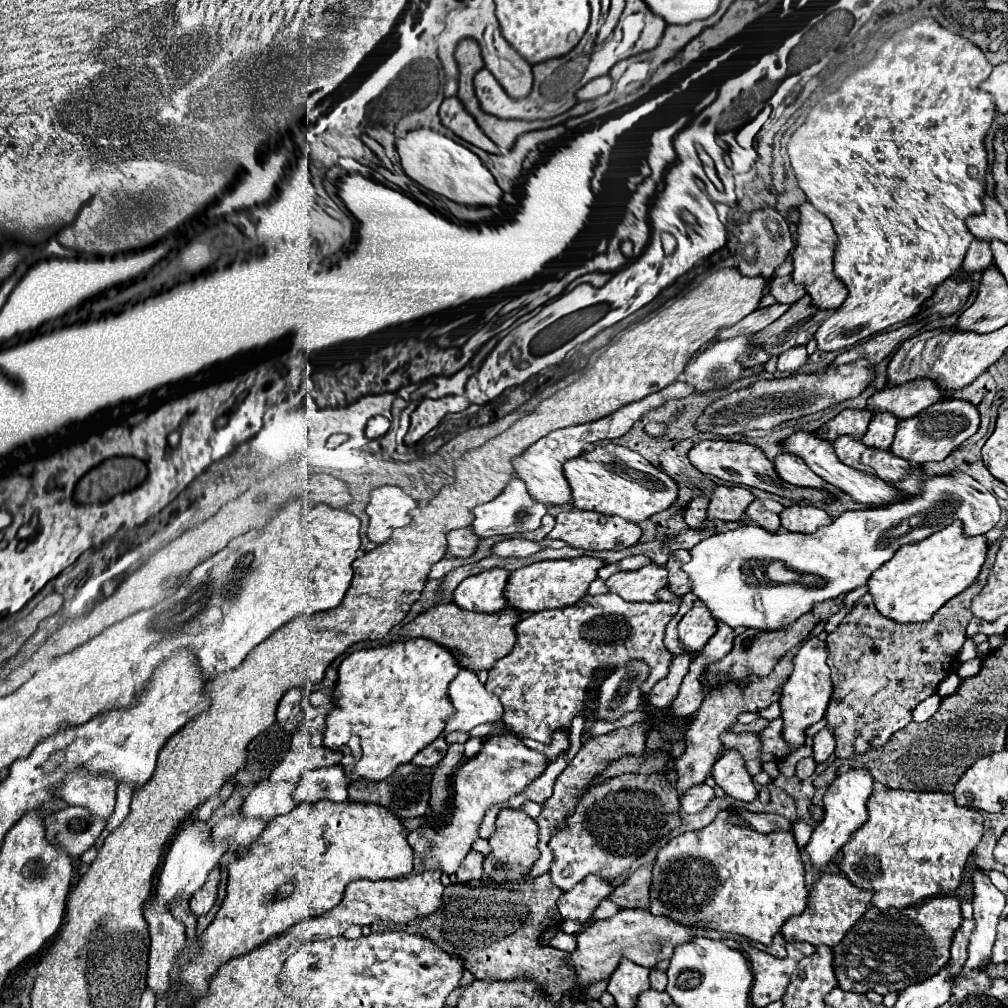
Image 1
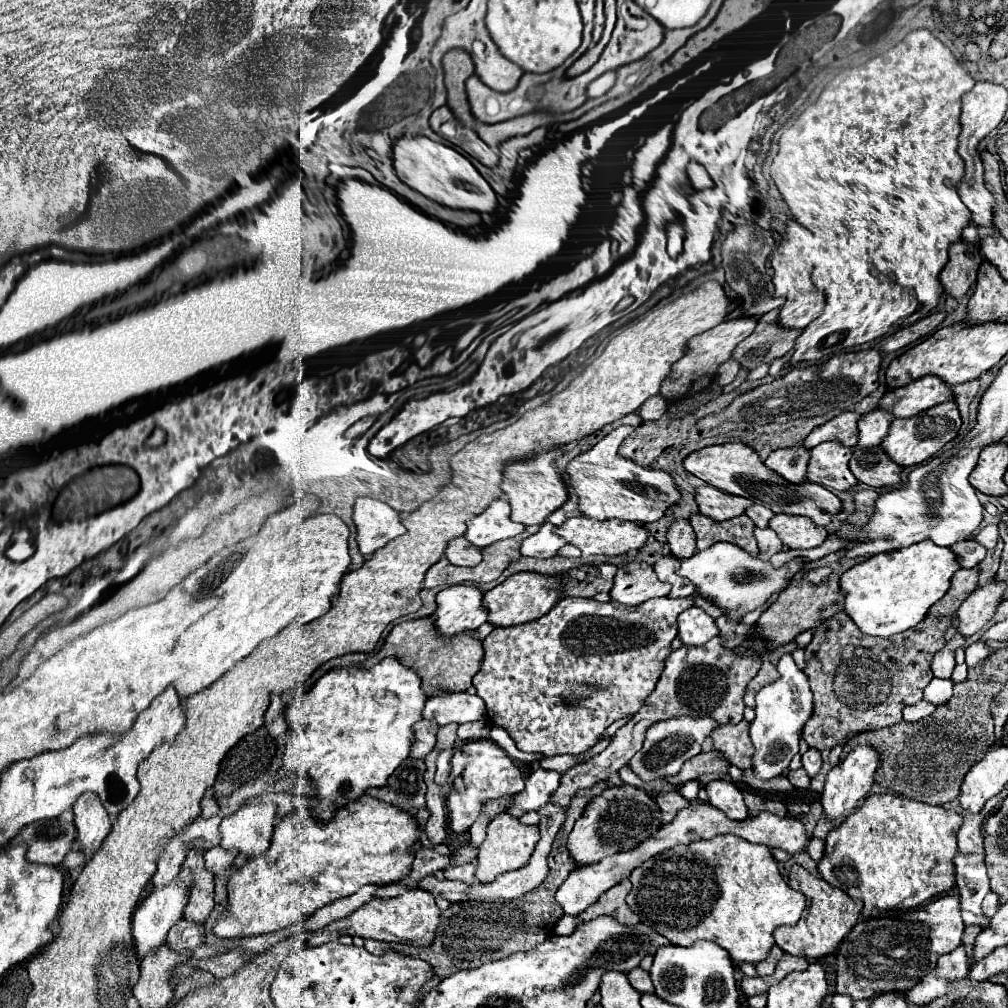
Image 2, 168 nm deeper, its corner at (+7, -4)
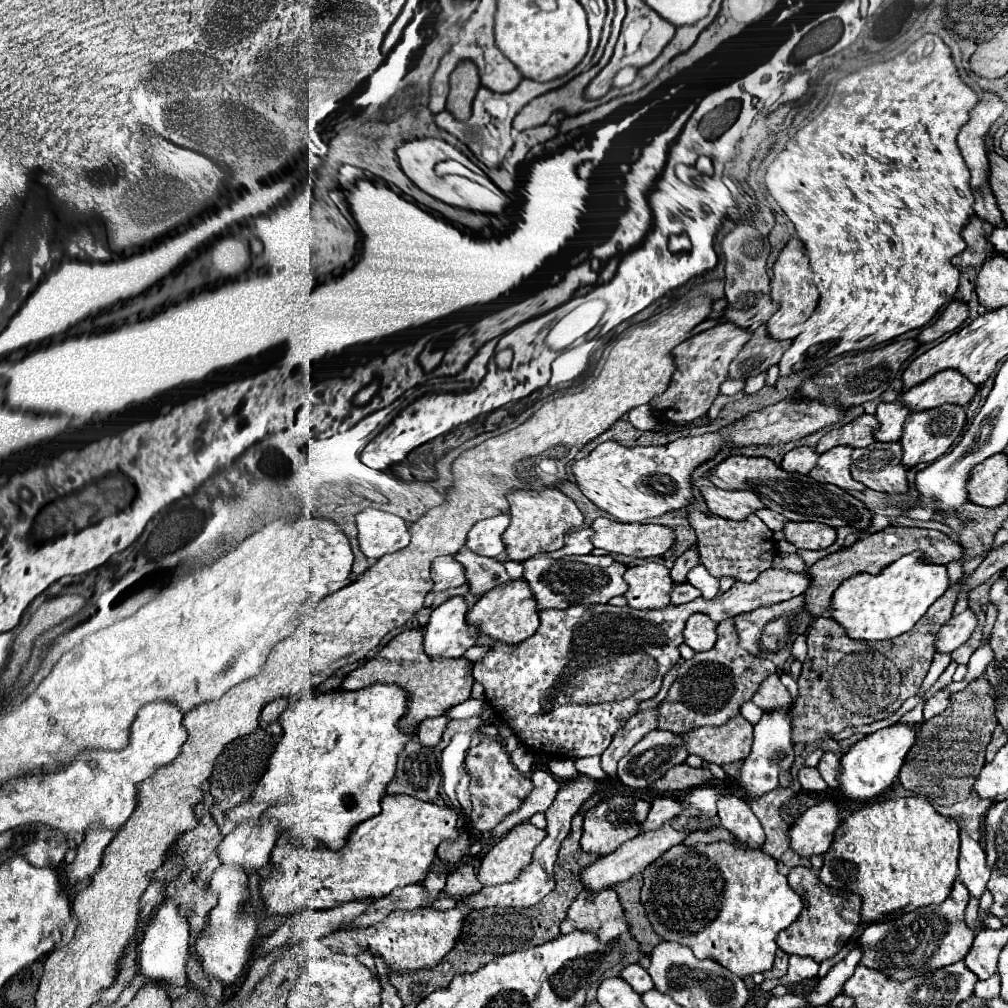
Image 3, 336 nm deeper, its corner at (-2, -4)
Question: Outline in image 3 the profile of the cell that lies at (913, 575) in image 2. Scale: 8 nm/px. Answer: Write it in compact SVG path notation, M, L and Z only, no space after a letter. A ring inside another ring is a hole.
M912 552L876 576L858 574L844 580L832 596L830 618L842 624L846 636L852 640L890 640L908 632L946 590L946 566L922 562L920 552Z

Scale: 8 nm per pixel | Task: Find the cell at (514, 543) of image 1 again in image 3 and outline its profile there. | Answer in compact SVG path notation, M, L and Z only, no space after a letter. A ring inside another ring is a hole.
M580 528L568 536L568 544L556 552L550 552L550 556L560 558L560 556L574 556L574 554L590 554L594 550L592 542L592 528Z

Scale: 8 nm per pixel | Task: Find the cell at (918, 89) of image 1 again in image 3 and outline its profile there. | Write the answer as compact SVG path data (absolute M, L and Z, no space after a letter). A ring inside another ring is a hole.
M926 34L920 40L916 40L908 50L894 56L892 60L866 66L842 78L836 84L826 110L822 110L812 122L800 128L788 140L786 148L776 156L776 160L768 166L766 176L764 176L764 186L772 194L772 198L780 204L780 208L786 212L786 216L792 220L792 224L796 226L796 236L802 242L806 256L810 258L812 278L820 292L820 302L814 314L804 322L804 330L792 340L788 352L784 352L782 360L778 362L780 378L790 376L800 370L816 368L828 362L830 358L842 356L844 352L872 350L888 340L894 340L906 334L908 330L922 328L940 312L942 306L952 302L954 292L958 288L958 278L960 278L960 268L952 264L952 258L964 252L966 242L962 240L962 226L974 214L972 210L974 196L970 192L970 170L966 168L966 162L962 160L962 154L956 146L956 136L960 128L968 122L970 108L974 108L974 104L976 104L976 94L972 92L972 88L968 88L960 80L956 66L952 62L952 56L950 56L950 48L942 42L940 36Z

